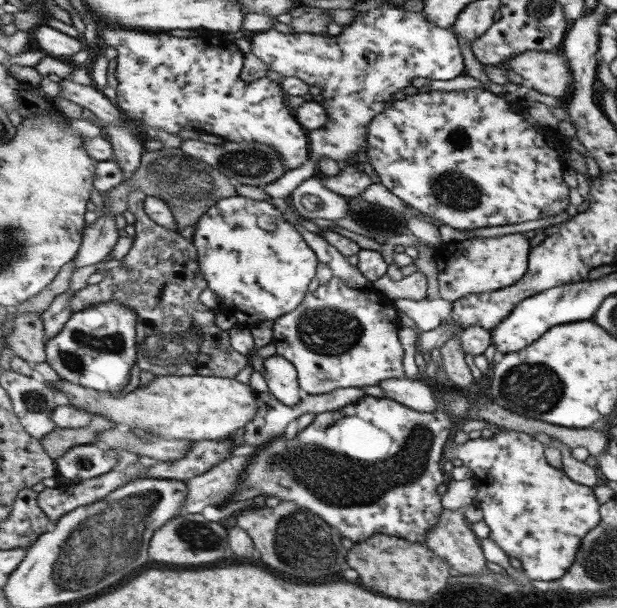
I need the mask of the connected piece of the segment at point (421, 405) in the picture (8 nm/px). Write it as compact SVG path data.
M389 378L379 382L377 387L388 399L394 400L417 412L433 412L439 410L433 392L417 378Z

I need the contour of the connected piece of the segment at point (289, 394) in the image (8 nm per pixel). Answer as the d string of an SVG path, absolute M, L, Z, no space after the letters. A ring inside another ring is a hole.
M281 355L264 358L261 374L268 392L281 404L293 406L300 401L295 367Z

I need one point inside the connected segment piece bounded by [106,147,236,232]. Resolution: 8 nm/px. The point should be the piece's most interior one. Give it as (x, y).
(189, 186)

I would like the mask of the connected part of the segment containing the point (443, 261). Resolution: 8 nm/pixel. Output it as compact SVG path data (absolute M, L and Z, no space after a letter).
M506 234L467 238L438 249L435 253L438 297L452 303L463 296L481 295L515 284L527 270L529 243L523 234Z

